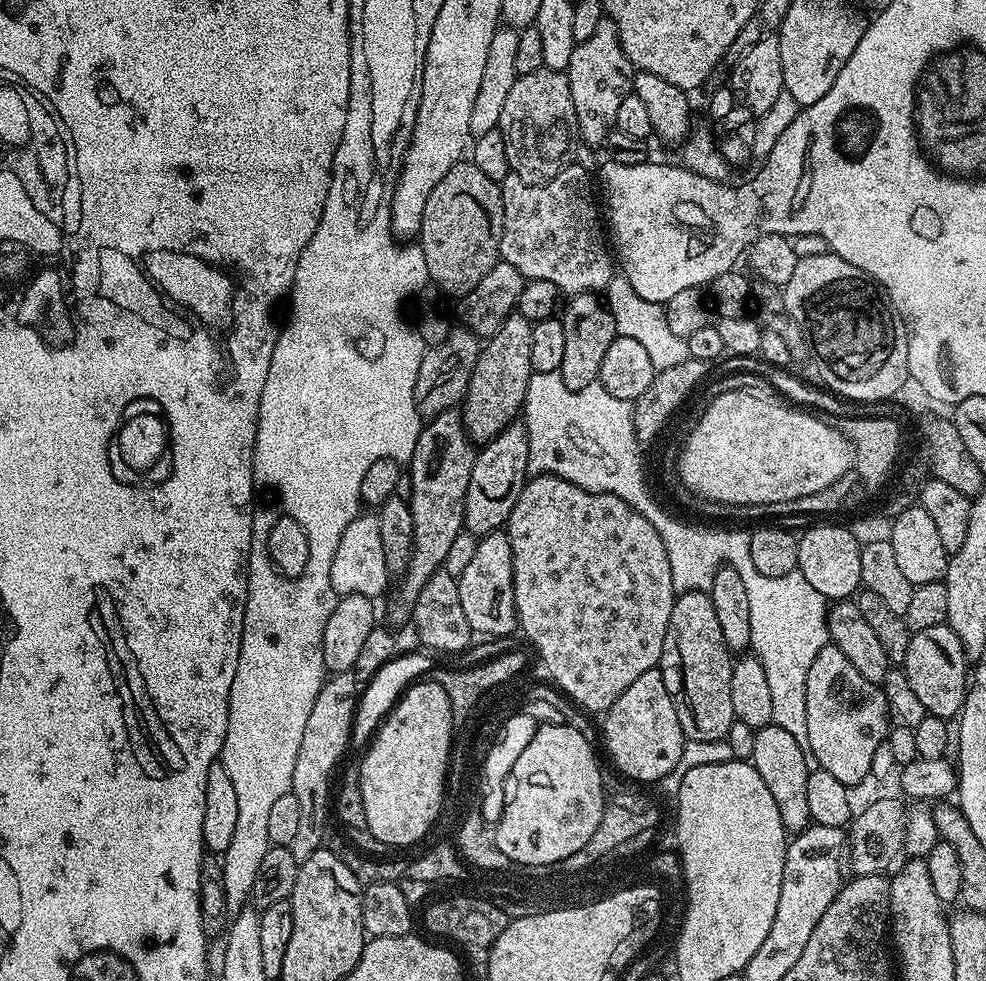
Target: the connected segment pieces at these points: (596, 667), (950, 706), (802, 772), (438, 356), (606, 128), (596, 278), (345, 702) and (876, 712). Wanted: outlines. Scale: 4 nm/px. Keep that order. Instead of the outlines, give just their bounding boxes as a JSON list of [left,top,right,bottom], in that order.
[[506,475,678,714],[902,624,970,721],[750,723,811,834],[414,330,482,418],[566,18,634,145],[500,162,614,297],[290,671,361,861],[806,644,889,784]]

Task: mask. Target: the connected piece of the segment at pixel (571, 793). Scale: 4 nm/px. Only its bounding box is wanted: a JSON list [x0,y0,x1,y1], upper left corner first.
[494,728,606,867]

